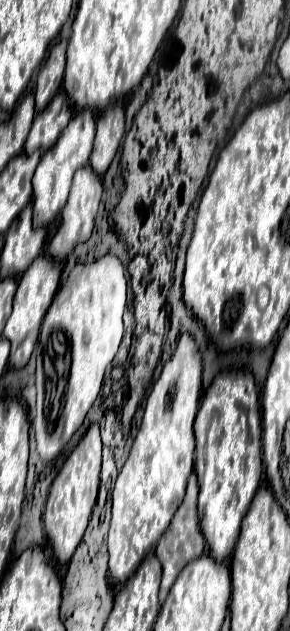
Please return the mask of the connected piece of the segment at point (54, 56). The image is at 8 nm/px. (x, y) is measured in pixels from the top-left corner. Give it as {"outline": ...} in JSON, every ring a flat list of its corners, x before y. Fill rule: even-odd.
{"outline":[[58,43,50,49,48,59,44,61,38,79,36,79,36,111,42,113,50,99,60,91,62,77,66,67,66,43]]}

